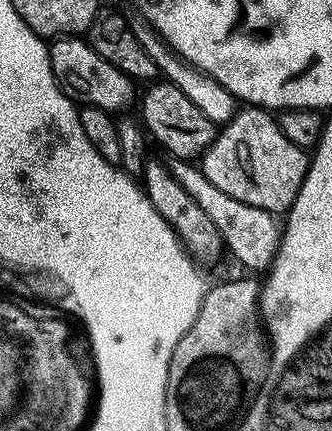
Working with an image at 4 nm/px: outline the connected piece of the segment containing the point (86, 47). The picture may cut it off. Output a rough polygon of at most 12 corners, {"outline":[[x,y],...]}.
{"outline":[[82,36],[57,37],[55,82],[80,106],[136,104],[137,85]]}

